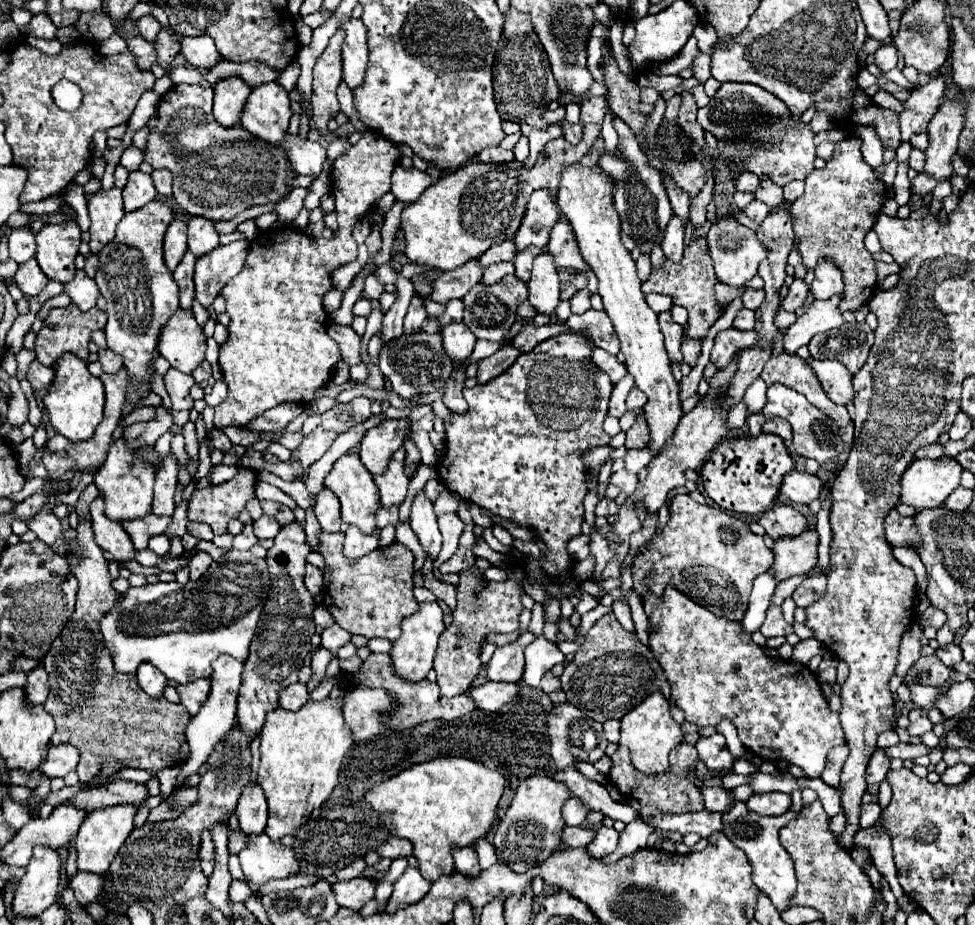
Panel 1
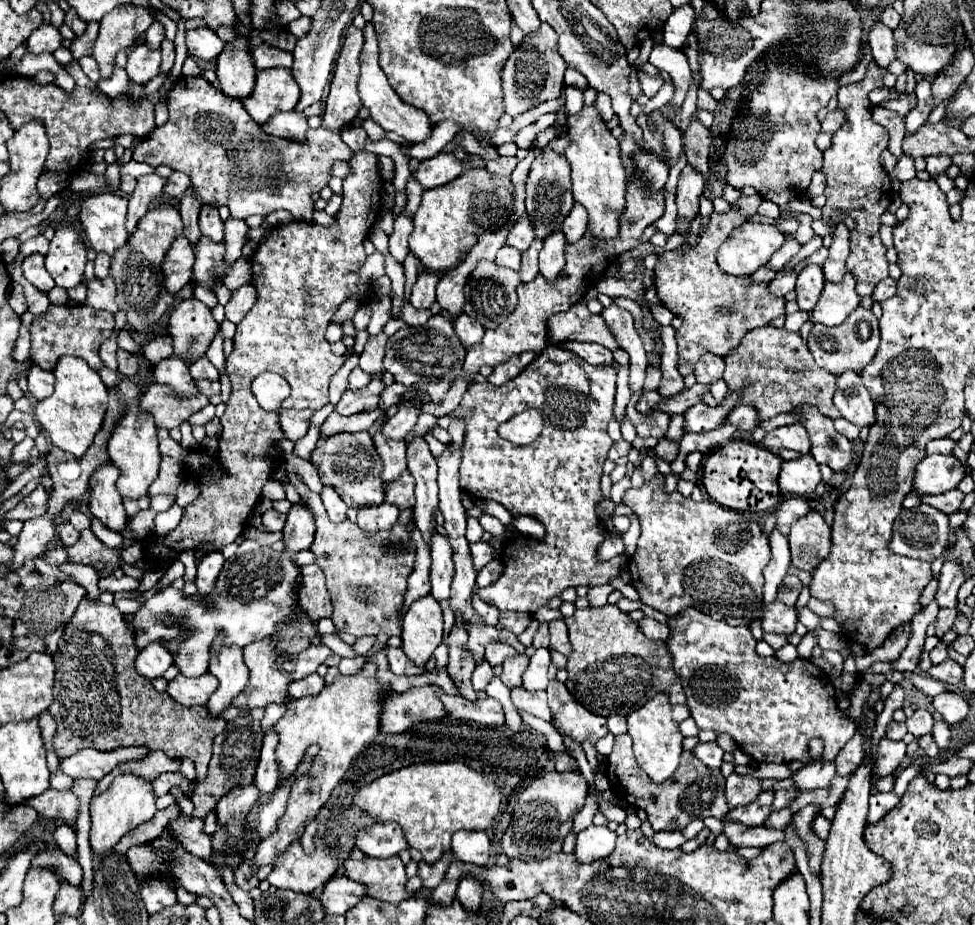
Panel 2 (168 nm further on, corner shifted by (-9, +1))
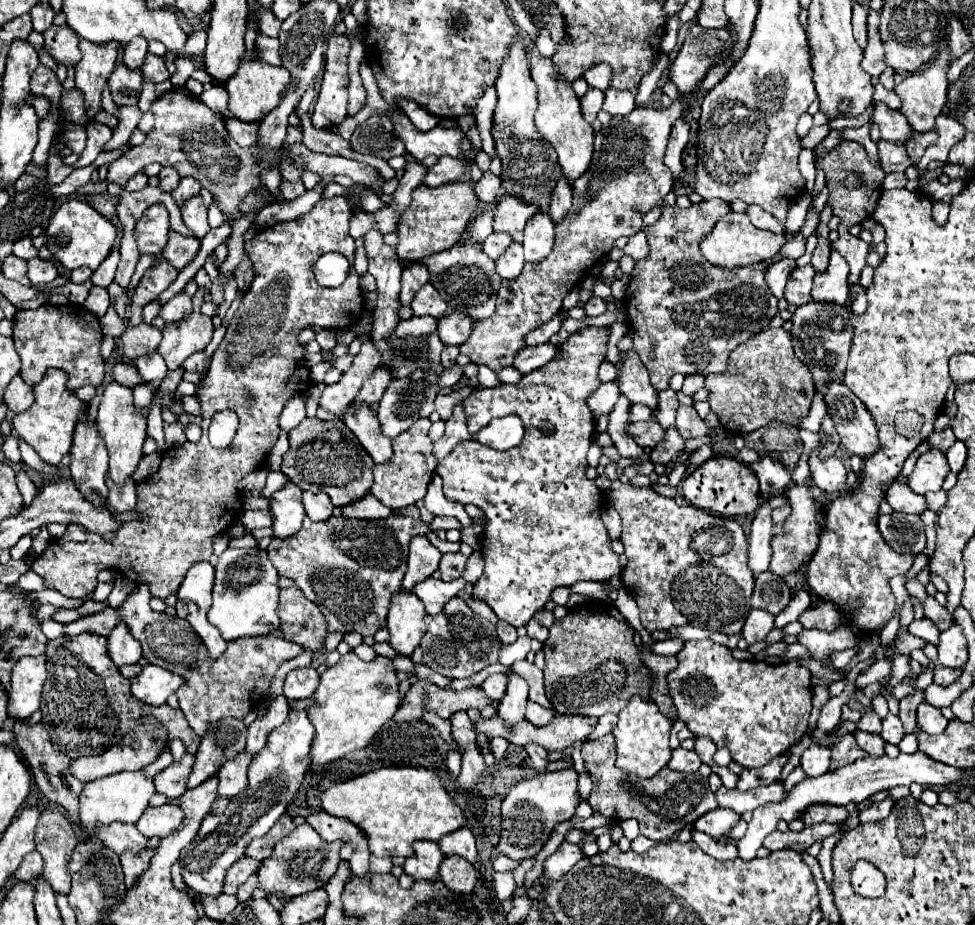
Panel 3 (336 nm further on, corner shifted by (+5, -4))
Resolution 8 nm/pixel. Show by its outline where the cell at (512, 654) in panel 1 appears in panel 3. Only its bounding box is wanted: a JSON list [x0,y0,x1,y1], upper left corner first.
[482,674,508,700]

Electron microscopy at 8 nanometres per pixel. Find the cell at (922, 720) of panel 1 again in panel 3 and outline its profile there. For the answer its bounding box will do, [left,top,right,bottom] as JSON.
[880,714,904,744]

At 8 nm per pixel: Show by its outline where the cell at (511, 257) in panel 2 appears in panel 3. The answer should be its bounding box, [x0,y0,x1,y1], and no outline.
[482,232,512,260]

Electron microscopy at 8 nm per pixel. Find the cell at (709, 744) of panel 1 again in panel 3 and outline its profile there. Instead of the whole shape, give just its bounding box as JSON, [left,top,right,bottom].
[668,748,700,772]

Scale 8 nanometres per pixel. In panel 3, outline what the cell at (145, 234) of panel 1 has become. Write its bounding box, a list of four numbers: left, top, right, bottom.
[134,204,168,254]

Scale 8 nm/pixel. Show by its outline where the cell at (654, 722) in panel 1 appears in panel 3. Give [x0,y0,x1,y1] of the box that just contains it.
[614,696,672,778]

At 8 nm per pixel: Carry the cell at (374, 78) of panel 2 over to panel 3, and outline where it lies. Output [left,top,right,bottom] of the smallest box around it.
[388,114,464,160]

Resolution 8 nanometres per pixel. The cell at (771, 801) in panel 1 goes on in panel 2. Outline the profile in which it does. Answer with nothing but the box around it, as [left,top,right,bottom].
[726,791,774,827]

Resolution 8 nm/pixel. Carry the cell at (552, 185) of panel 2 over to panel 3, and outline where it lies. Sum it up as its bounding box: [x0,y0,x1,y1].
[492,36,562,212]

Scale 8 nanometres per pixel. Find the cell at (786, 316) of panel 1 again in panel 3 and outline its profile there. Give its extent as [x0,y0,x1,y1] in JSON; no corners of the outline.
[624,200,778,392]

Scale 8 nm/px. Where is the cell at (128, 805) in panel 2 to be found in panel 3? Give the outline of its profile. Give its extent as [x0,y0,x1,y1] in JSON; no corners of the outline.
[80,770,156,828]

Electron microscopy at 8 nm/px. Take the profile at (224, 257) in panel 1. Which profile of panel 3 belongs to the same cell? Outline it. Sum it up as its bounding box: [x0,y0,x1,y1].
[162,230,200,270]

